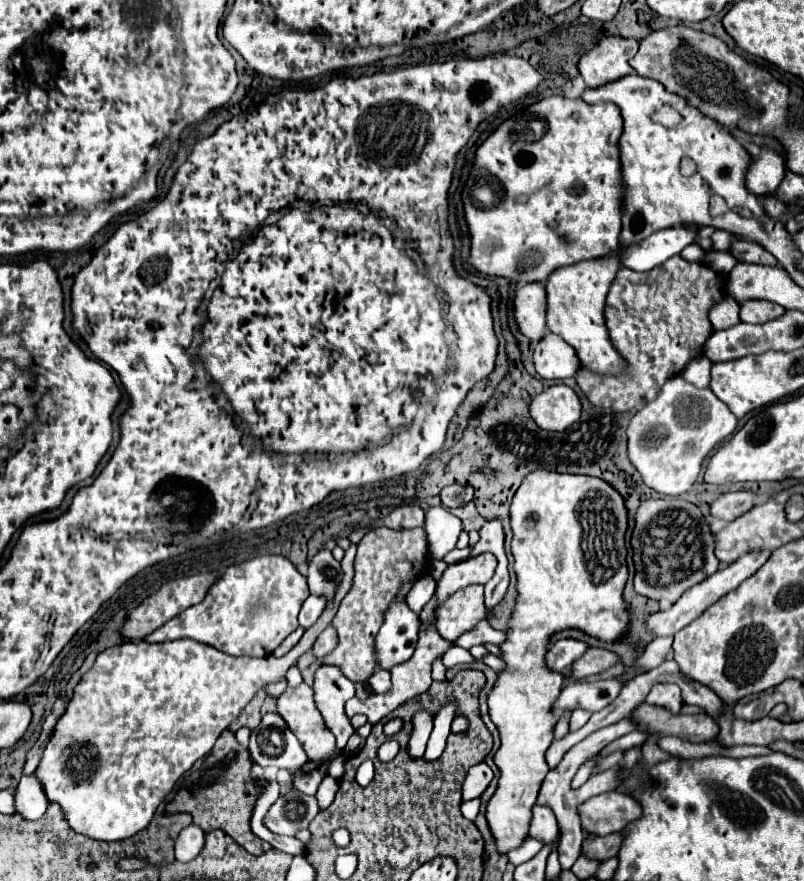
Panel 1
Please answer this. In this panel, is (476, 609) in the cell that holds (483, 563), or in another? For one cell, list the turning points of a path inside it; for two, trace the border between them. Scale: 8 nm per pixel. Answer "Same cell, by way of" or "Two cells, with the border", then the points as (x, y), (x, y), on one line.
Two cells, with the border (437, 609), (446, 600), (448, 600), (448, 598), (450, 598), (452, 594), (458, 592), (458, 590), (470, 587), (471, 585), (483, 585)

